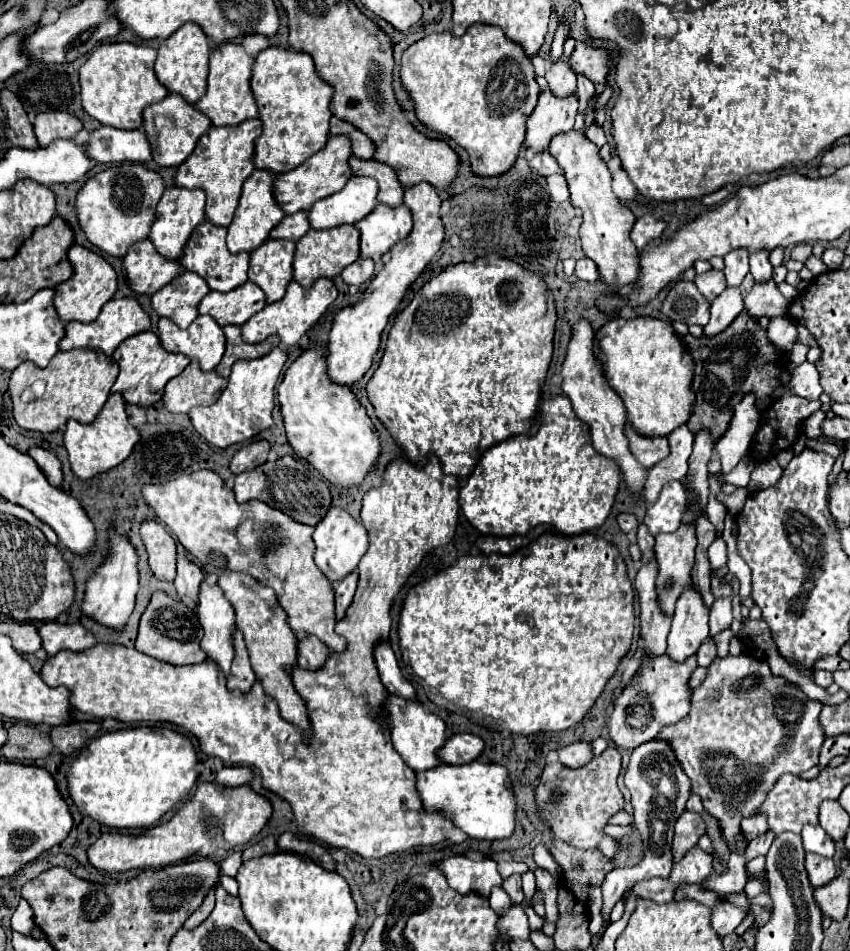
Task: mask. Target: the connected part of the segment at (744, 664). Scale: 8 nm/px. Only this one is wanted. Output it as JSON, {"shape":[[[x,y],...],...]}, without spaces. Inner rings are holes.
{"shape":[[[749,655],[715,657],[707,667],[703,683],[691,693],[691,713],[687,713],[683,721],[667,725],[667,729],[661,729],[659,737],[655,737],[675,749],[677,761],[691,779],[691,793],[699,795],[705,811],[717,819],[721,837],[731,853],[745,853],[749,841],[741,831],[741,821],[757,813],[763,797],[767,797],[767,789],[785,773],[799,775],[817,765],[819,749],[825,741],[819,723],[821,707],[819,701],[807,699],[807,695],[783,681],[783,677],[775,677],[765,661],[757,661]]]}

